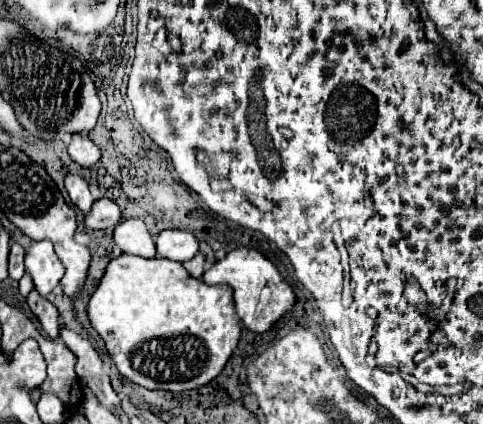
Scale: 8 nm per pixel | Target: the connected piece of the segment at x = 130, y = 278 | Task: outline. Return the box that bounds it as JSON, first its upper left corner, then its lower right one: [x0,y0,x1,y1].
[87,254,243,392]

